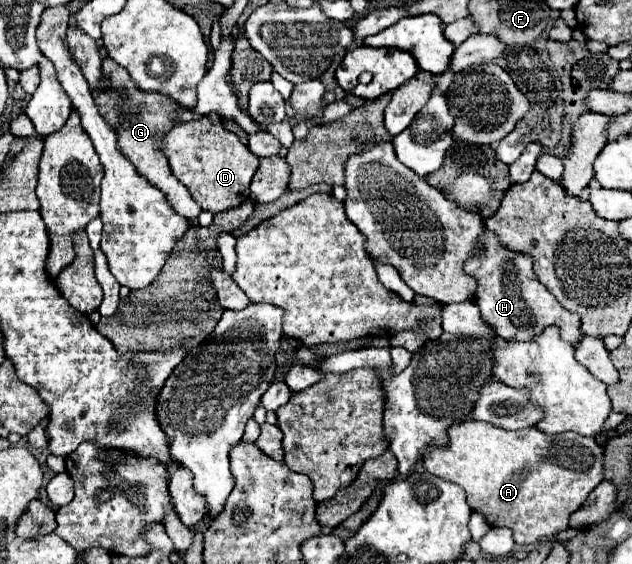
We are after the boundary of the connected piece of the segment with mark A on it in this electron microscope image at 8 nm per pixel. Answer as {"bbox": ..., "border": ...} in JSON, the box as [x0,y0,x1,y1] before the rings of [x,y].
{"bbox":[423,420,603,544],"border":[[[465,420],[451,426],[447,430],[447,438],[449,442],[445,446],[431,446],[427,450],[423,456],[423,468],[461,486],[467,494],[467,504],[471,510],[481,512],[491,526],[511,528],[517,544],[533,544],[539,538],[551,538],[569,528],[569,514],[575,512],[603,480],[601,446],[593,438],[575,432],[555,436],[547,436],[535,428],[509,432],[487,422]]]}

